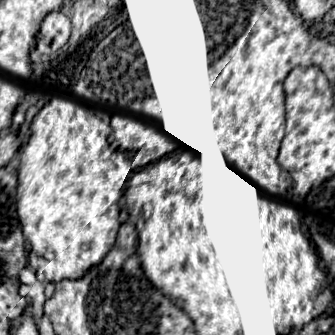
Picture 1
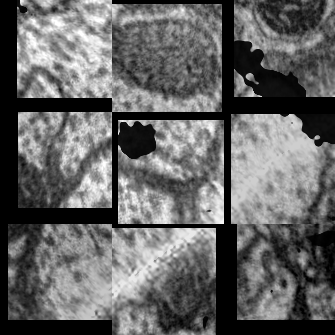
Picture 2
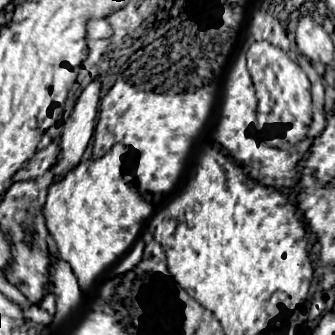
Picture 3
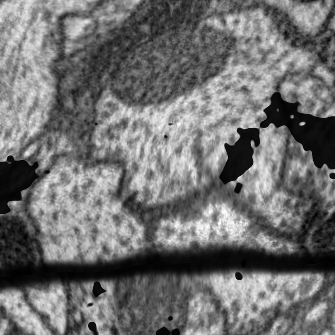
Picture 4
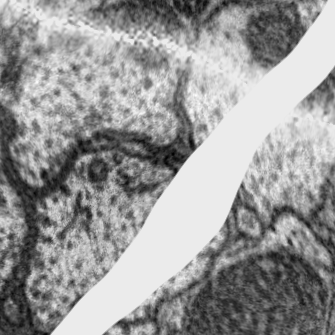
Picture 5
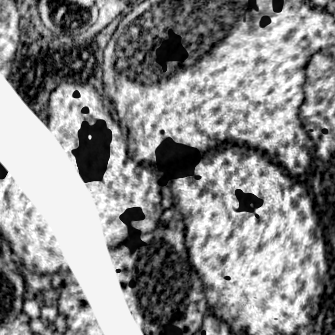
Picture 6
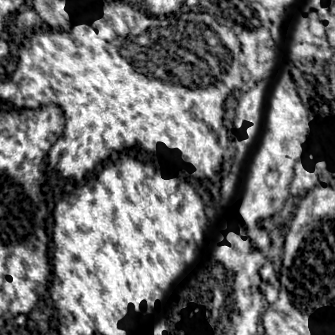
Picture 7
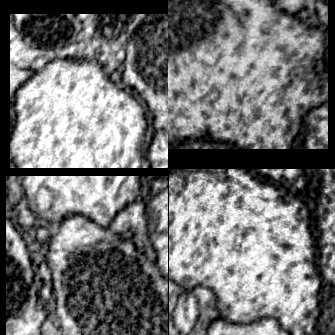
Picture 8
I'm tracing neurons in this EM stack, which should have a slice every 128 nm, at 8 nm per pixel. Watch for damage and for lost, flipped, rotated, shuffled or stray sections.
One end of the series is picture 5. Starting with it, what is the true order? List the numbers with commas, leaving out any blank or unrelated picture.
5, 8, 7, 2, 6, 1, 4, 3

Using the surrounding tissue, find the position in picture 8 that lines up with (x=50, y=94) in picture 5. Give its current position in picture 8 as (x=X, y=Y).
(x=266, y=94)

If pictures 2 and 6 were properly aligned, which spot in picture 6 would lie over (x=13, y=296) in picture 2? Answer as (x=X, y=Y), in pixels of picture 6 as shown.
(x=333, y=311)

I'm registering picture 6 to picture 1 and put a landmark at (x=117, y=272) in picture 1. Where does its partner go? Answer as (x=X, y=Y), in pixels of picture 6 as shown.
(x=165, y=253)

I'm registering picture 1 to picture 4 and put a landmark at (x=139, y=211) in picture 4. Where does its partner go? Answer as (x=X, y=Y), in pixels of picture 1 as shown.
(x=126, y=156)

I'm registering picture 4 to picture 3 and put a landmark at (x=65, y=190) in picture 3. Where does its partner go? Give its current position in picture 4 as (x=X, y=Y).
(x=54, y=201)

